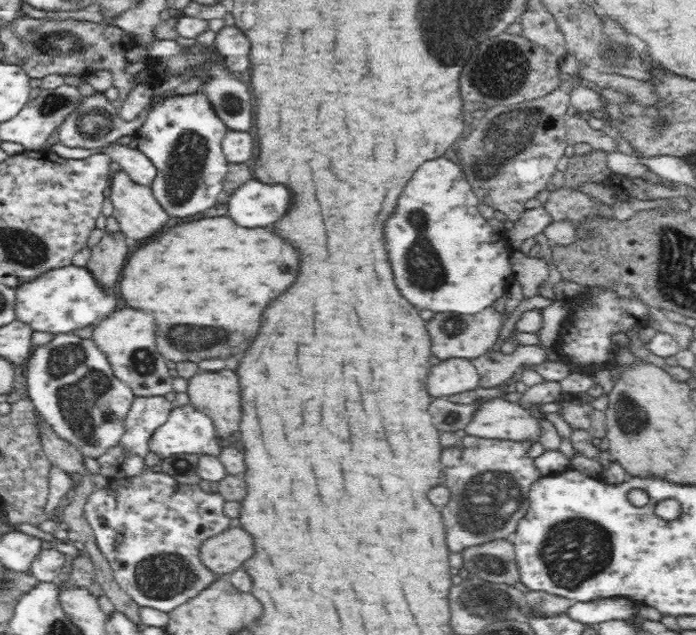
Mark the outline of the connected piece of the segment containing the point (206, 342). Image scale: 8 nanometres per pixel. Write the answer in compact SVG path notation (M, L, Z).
M228 216L204 218L178 224L134 252L124 266L120 294L132 308L152 310L156 314L156 347L166 360L176 363L183 360L199 363L208 358L224 360L224 356L244 352L260 336L266 306L296 282L300 262L298 248L284 242L270 228L242 228Z

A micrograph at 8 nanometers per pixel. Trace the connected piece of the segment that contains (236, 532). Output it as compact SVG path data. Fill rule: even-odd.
M224 529L201 548L202 562L222 577L244 565L254 556L254 538L243 529Z

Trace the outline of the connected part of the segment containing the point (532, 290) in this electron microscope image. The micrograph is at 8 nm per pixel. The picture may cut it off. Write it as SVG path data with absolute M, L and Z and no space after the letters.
M520 251L512 253L512 272L522 287L523 297L531 298L538 294L537 288L549 276L548 262L535 253L524 254Z

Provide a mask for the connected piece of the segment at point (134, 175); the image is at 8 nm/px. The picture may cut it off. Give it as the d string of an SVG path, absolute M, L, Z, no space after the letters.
M114 143L104 146L102 153L108 154L112 162L116 162L120 166L120 171L124 172L132 183L149 187L153 182L156 168L140 151L130 148L128 145Z

